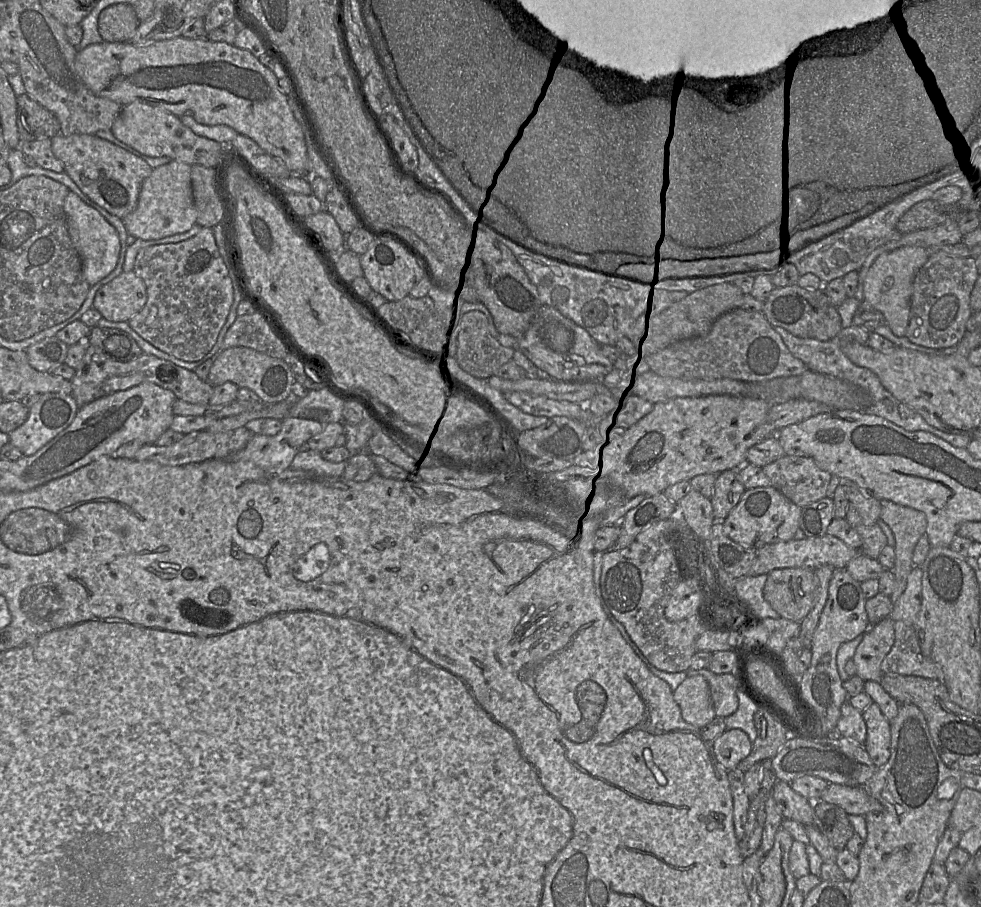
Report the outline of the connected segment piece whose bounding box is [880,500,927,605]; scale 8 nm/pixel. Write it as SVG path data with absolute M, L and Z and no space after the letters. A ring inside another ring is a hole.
M881 500L880 520L885 522L895 537L894 591L890 596L893 605L905 591L908 575L913 566L912 556L918 540L926 534L927 520L923 512L911 507Z

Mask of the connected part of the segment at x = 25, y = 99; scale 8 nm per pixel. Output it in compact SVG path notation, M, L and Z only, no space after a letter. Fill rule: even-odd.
M26 93L17 96L17 127L21 142L51 139L61 129L57 117Z

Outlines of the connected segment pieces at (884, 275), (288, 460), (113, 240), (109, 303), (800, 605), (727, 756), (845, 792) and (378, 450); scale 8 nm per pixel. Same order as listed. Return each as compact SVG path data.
M903 246L877 257L864 281L864 301L880 311L886 324L898 337L905 337L910 321L914 278L928 260L928 251L918 246Z
M288 417L282 420L281 424L281 429L276 435L267 436L263 434L255 434L242 450L239 450L229 458L224 459L230 459L231 461L248 461L262 468L266 473L269 474L279 474L290 468L294 457L300 451L303 451L303 445L305 443L307 443L313 436L319 434L322 431L323 424L318 420L309 420L297 417Z
M71 190L65 198L64 211L71 241L81 258L84 278L92 286L116 267L120 254L118 232L96 209L84 203Z
M134 271L122 272L95 294L92 307L111 322L128 322L147 301L146 285Z
M782 568L767 574L764 598L782 618L801 622L811 611L817 587L814 570Z
M726 730L713 741L713 750L718 762L732 771L750 754L752 742L743 730Z
M831 783L821 794L820 800L841 807L848 815L865 816L867 813L880 813L883 810L882 804L861 787Z
M381 428L373 433L368 441L366 450L370 454L384 457L389 462L406 471L425 469L425 467L420 467Z

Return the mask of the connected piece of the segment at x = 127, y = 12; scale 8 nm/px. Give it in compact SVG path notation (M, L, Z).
M126 3L110 5L98 17L98 31L105 42L129 42L139 24L133 6Z

